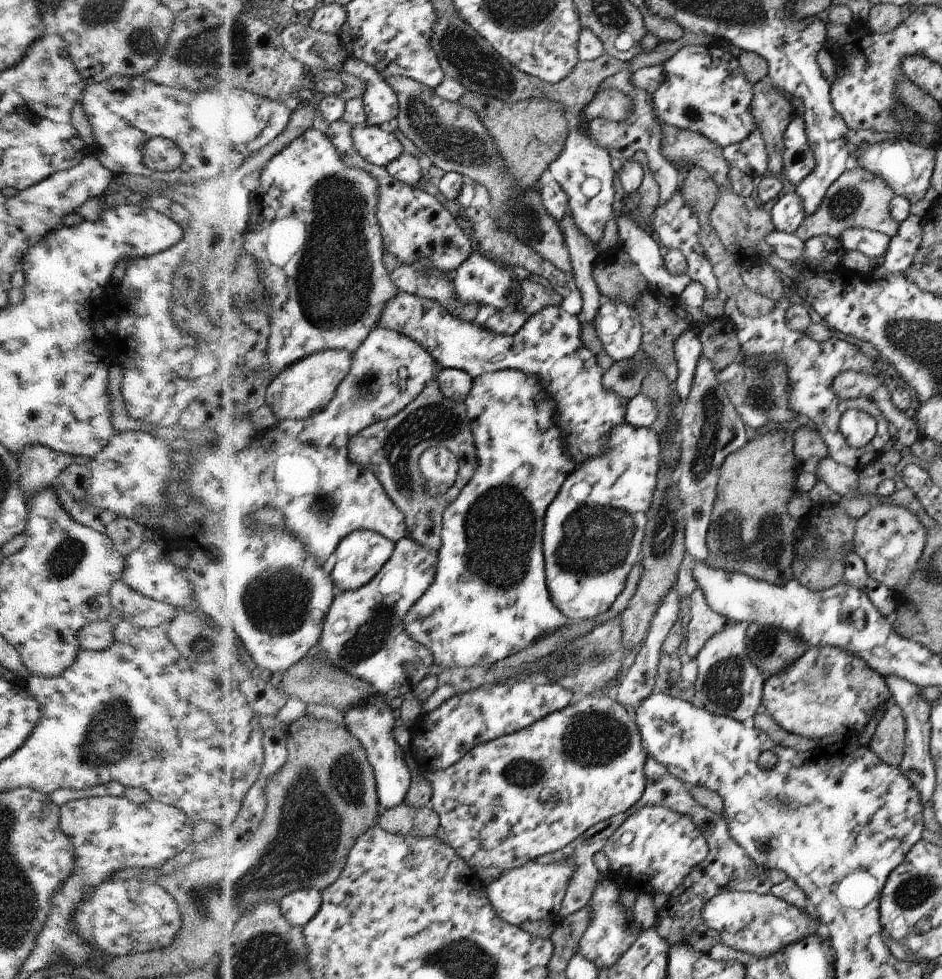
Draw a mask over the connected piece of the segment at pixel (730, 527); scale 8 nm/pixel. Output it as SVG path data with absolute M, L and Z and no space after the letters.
M790 430L761 431L726 458L720 470L720 486L709 528L709 557L705 563L725 572L746 573L773 585L794 579L793 542L798 522L786 512L802 471L794 447Z

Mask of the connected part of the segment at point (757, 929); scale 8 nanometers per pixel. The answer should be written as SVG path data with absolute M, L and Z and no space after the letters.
M724 891L713 896L701 913L707 926L721 934L722 943L757 957L771 957L774 953L785 951L789 944L824 932L821 920L812 912L807 913L772 893Z

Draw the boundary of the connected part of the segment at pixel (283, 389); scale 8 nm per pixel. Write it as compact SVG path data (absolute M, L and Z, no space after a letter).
M328 349L307 356L276 376L265 402L282 421L314 419L337 397L339 388L350 376L353 364L353 353L344 349Z

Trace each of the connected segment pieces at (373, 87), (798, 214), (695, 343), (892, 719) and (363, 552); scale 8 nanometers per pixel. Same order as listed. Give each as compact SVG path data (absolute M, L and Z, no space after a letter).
M364 59L347 60L344 69L350 74L365 78L369 87L364 95L368 120L366 125L377 127L399 118L401 102L394 87L383 77L383 74Z
M789 186L776 200L770 214L776 230L793 235L801 227L806 215L801 198Z
M692 326L675 342L675 357L679 370L675 389L682 405L687 402L693 385L695 370L702 355L703 344L698 336L698 327Z
M893 700L879 720L868 748L887 765L898 767L905 753L906 721L901 706Z
M358 529L349 534L339 544L331 567L338 593L357 591L370 584L370 581L374 580L390 562L396 551L397 541L390 540L390 537L381 532L372 529Z

